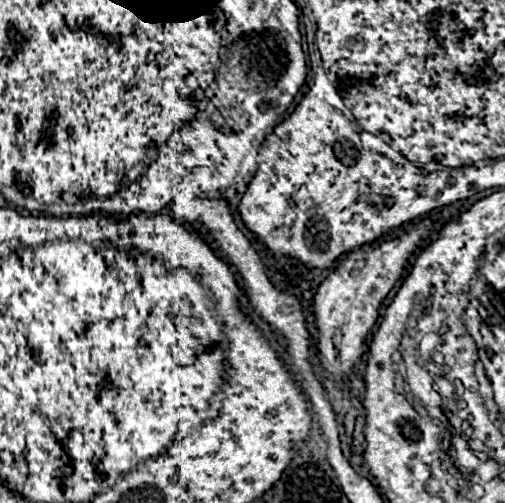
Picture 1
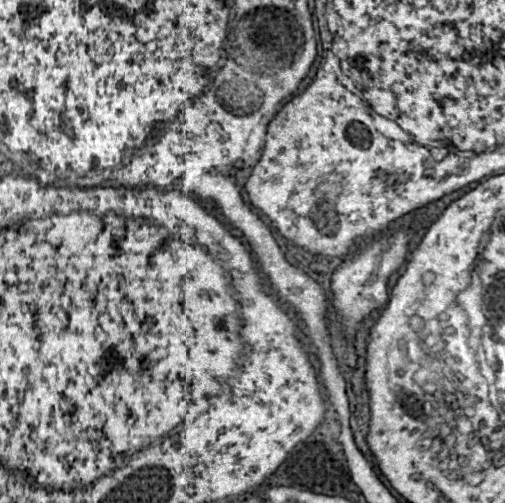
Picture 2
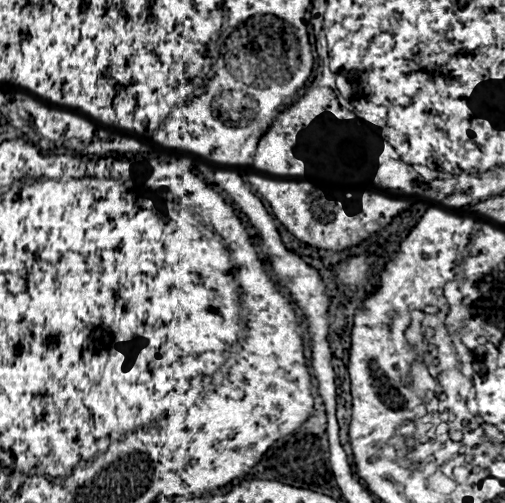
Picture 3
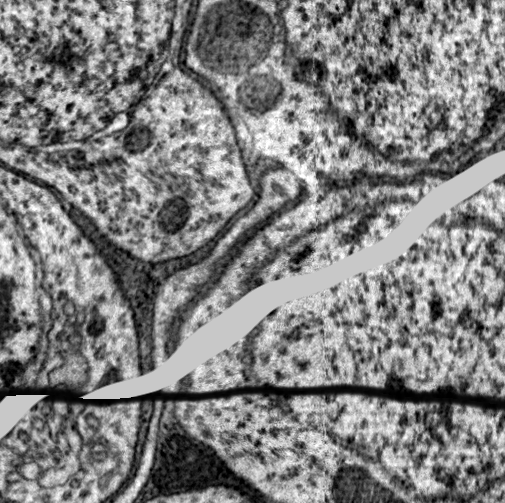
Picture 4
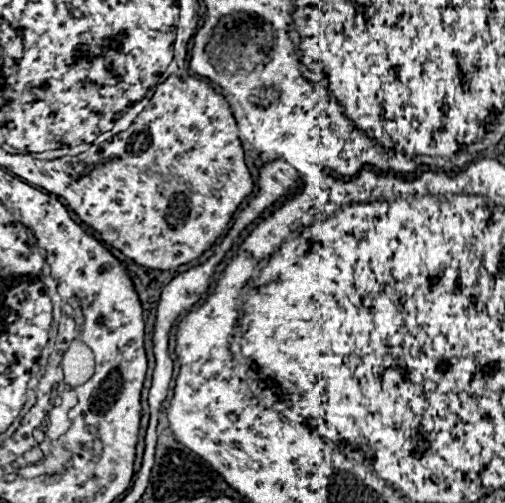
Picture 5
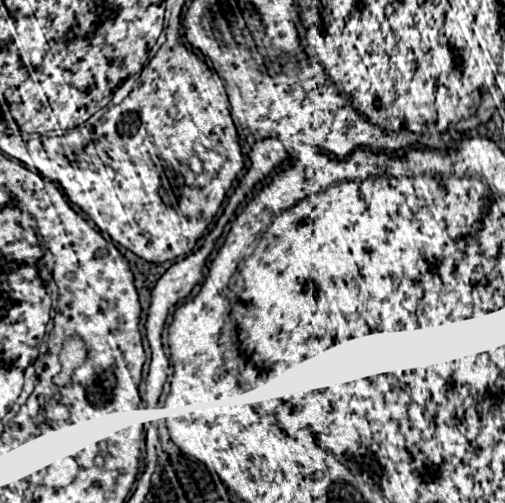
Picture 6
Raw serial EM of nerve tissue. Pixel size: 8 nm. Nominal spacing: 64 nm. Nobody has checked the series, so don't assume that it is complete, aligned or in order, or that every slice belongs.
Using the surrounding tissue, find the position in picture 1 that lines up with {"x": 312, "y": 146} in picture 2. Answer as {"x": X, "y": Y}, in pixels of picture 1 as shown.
{"x": 302, "y": 167}

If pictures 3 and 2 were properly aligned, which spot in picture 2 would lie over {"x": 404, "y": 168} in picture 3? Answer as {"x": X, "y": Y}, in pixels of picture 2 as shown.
{"x": 413, "y": 149}

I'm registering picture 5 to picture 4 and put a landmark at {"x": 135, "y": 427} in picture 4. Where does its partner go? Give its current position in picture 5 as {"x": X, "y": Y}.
{"x": 133, "y": 435}

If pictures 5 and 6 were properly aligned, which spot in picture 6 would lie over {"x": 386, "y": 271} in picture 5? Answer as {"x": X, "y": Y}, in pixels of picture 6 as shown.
{"x": 379, "y": 253}

